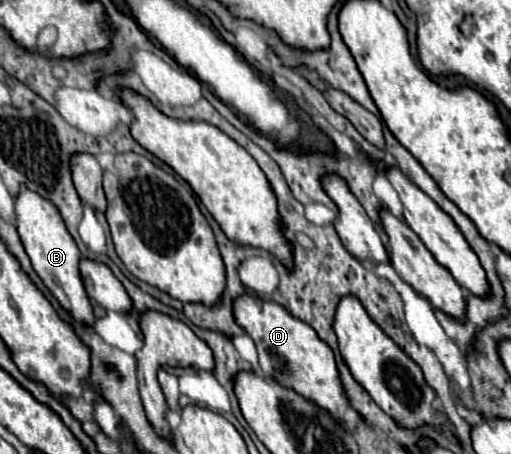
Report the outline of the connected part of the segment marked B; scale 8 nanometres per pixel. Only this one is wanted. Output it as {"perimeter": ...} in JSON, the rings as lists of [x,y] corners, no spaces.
{"perimeter":[[[20,191],[16,199],[16,213],[18,213],[18,233],[26,247],[26,253],[32,261],[34,271],[42,279],[42,283],[48,287],[48,291],[56,297],[60,307],[68,311],[68,315],[86,327],[94,325],[94,307],[92,301],[84,289],[82,277],[80,277],[80,249],[76,247],[72,235],[68,233],[58,209],[44,197],[40,197],[34,191]]]}

